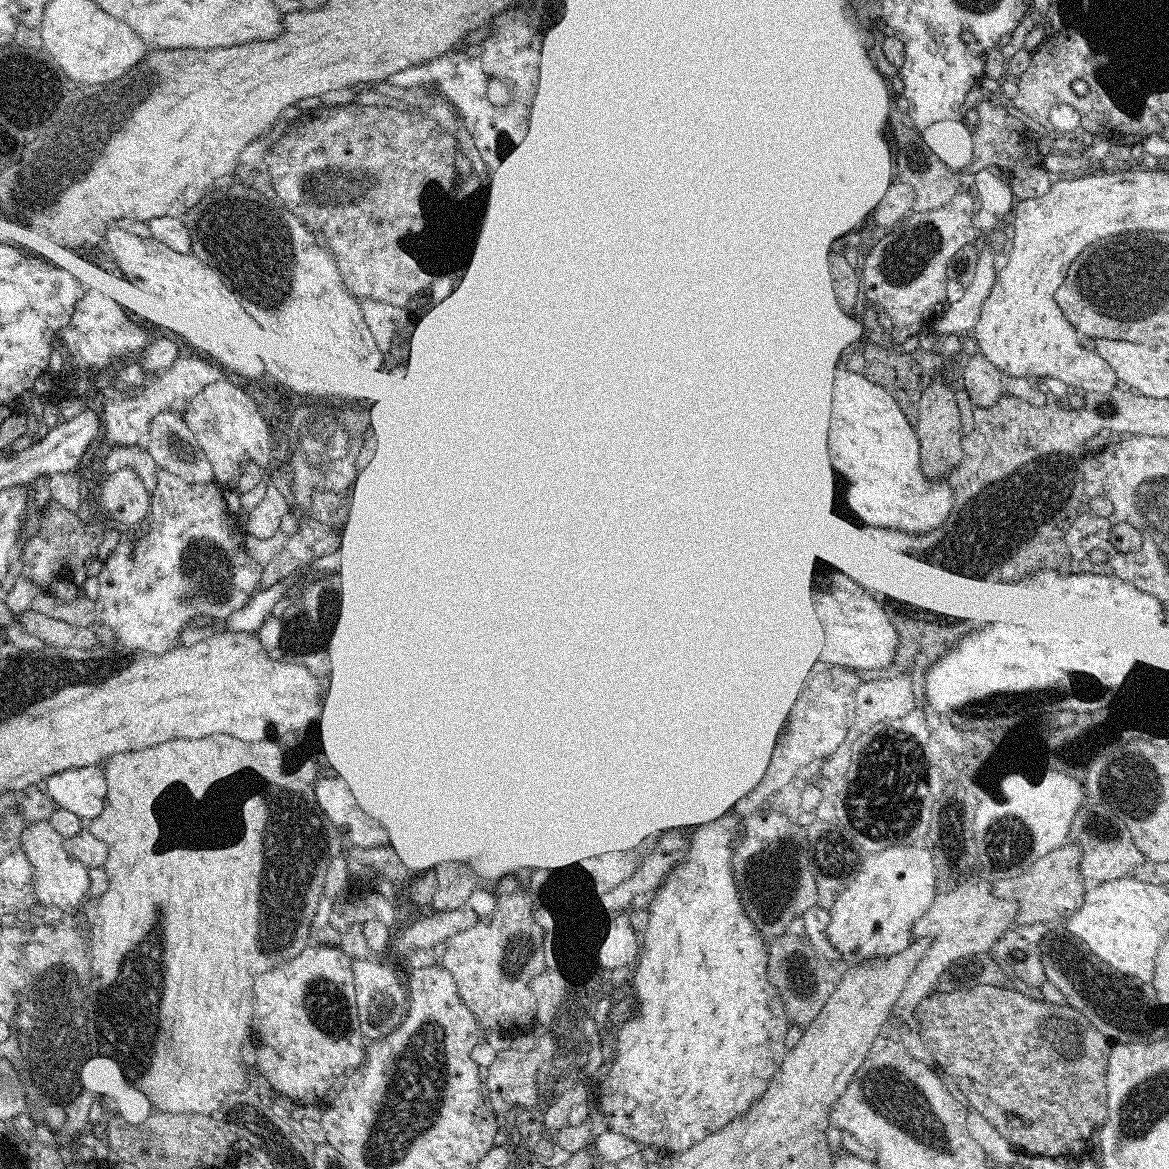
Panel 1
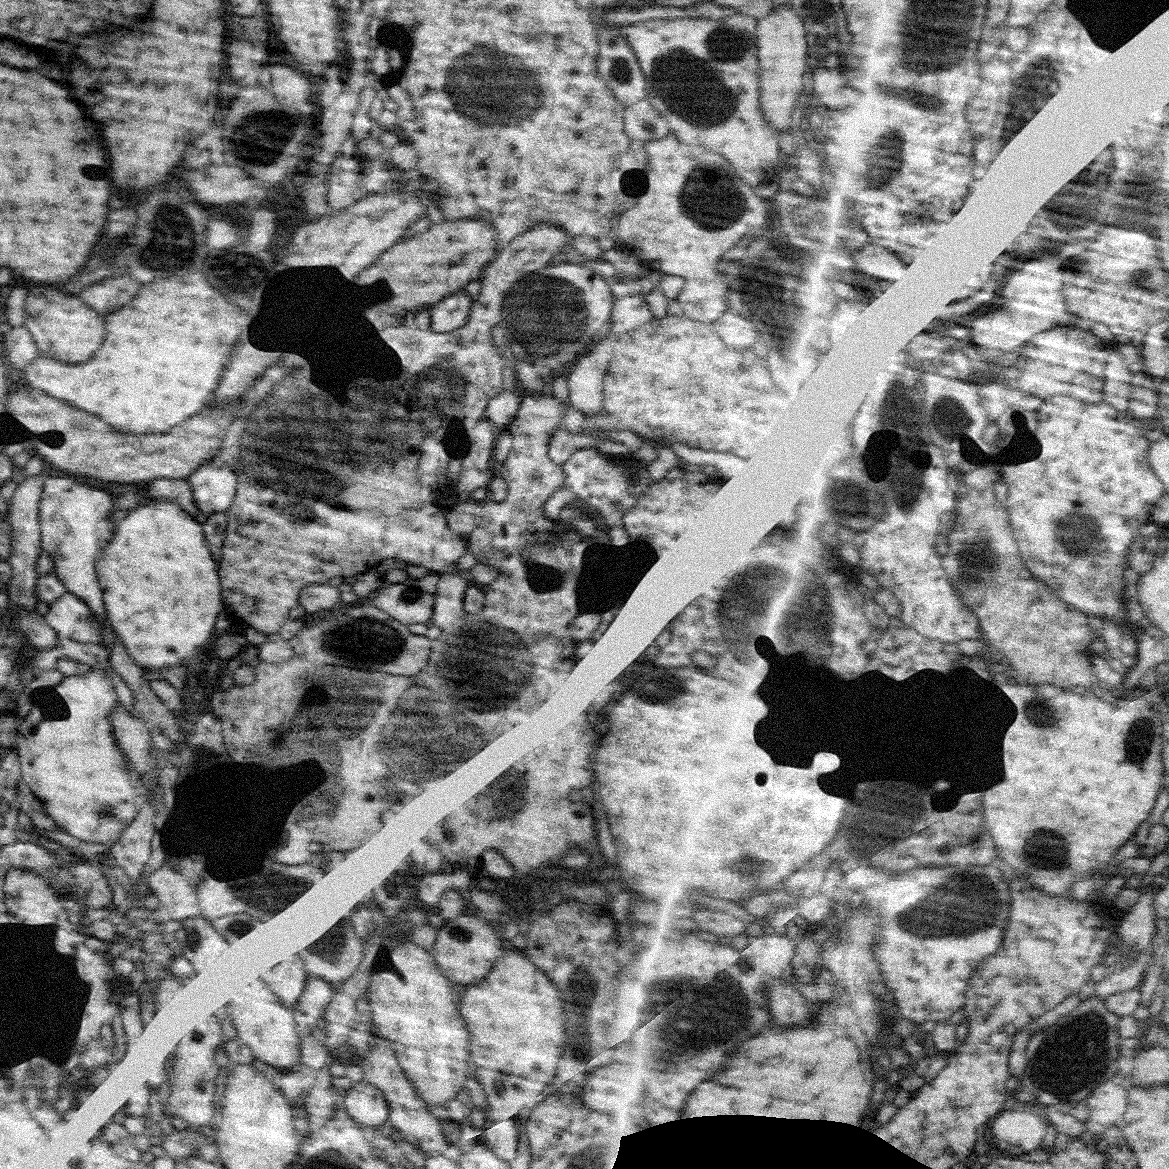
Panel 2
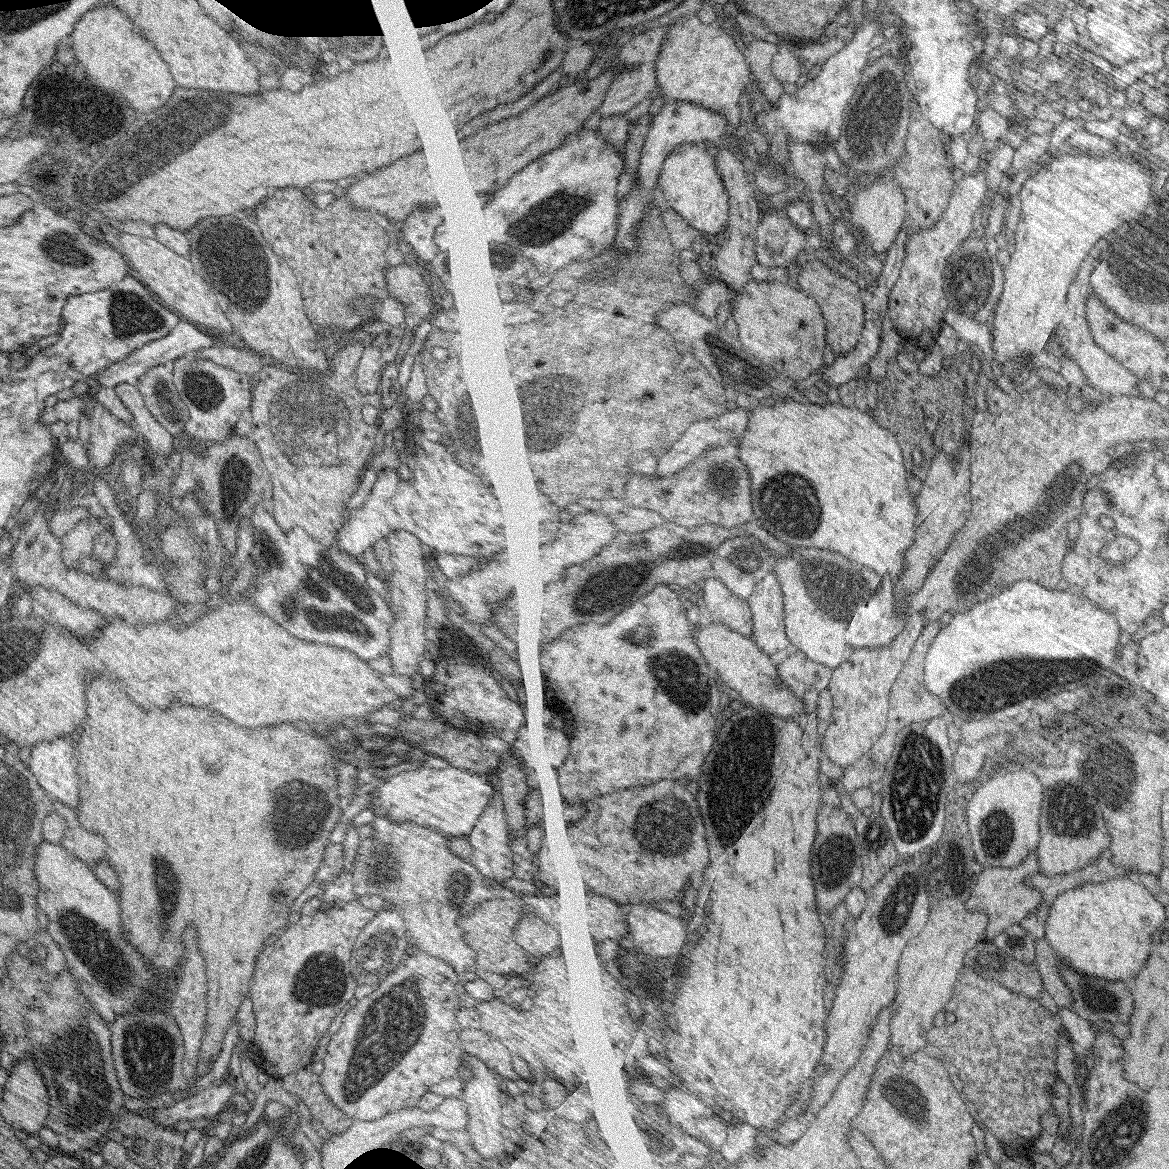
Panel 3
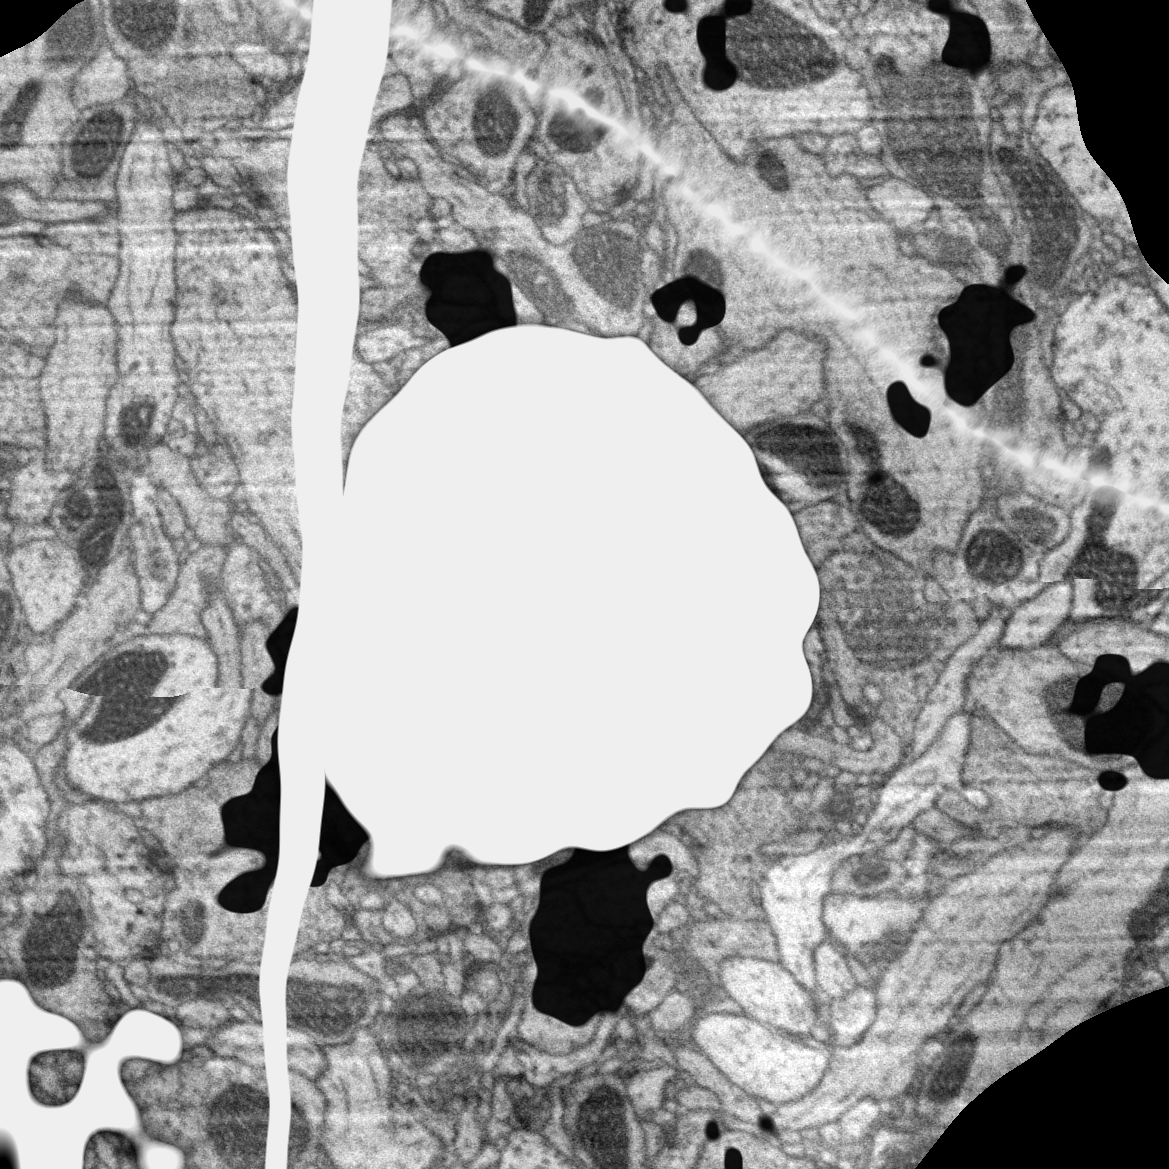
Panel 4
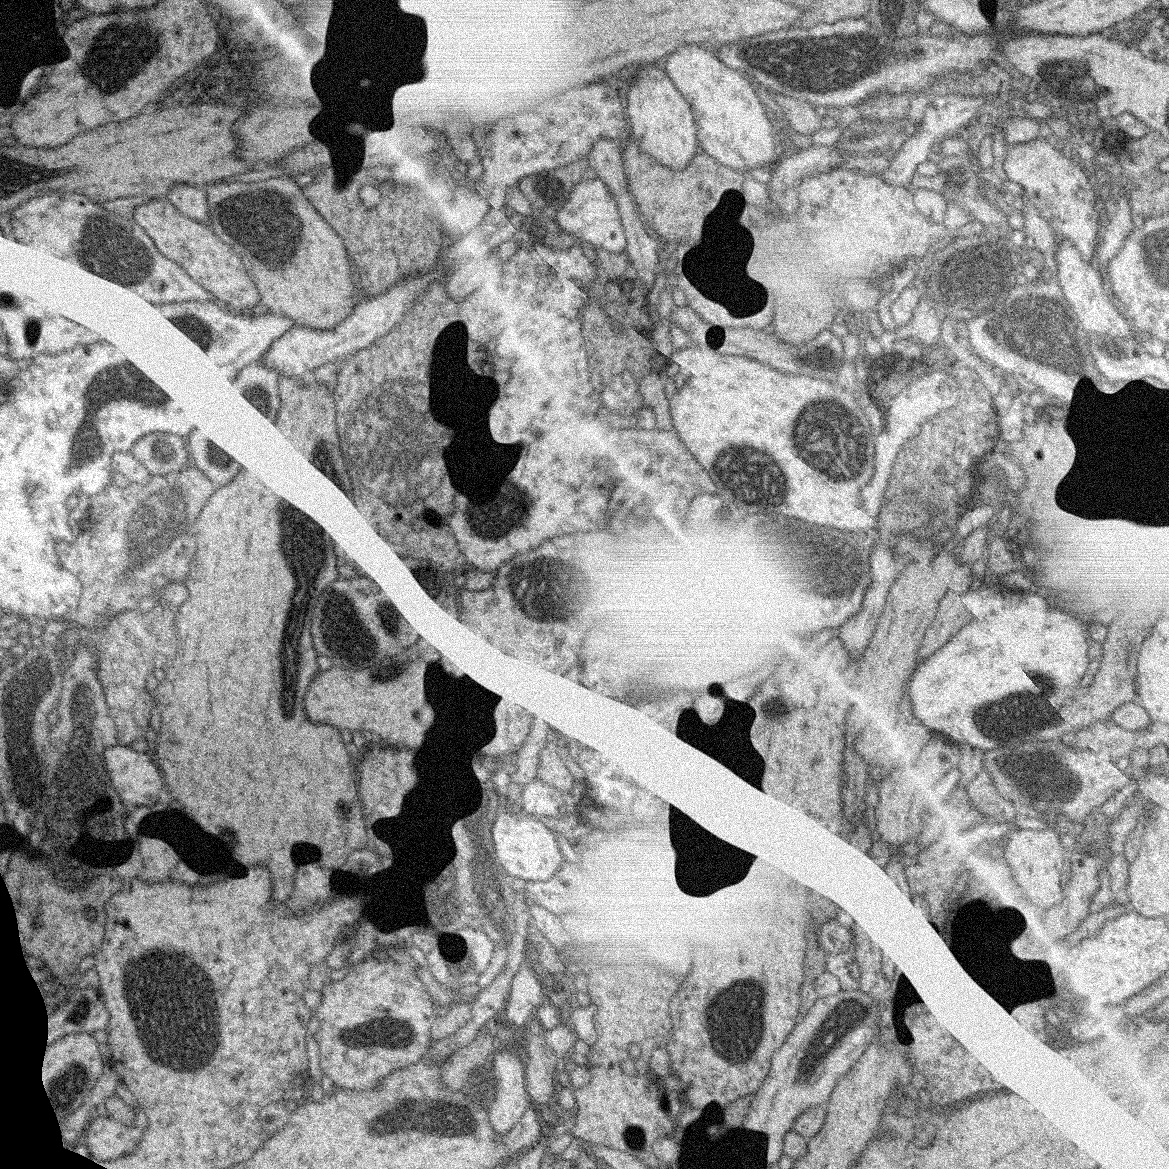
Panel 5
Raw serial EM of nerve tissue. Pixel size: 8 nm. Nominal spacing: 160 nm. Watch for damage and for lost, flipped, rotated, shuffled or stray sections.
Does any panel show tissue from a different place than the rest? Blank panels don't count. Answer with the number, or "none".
2

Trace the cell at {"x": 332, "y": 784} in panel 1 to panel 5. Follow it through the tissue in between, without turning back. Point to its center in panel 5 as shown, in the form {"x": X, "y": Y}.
{"x": 524, "y": 847}

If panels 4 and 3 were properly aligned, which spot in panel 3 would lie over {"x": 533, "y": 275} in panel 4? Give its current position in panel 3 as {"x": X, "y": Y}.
{"x": 464, "y": 893}

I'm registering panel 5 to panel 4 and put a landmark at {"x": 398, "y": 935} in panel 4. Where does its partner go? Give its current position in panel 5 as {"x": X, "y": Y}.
{"x": 950, "y": 363}

